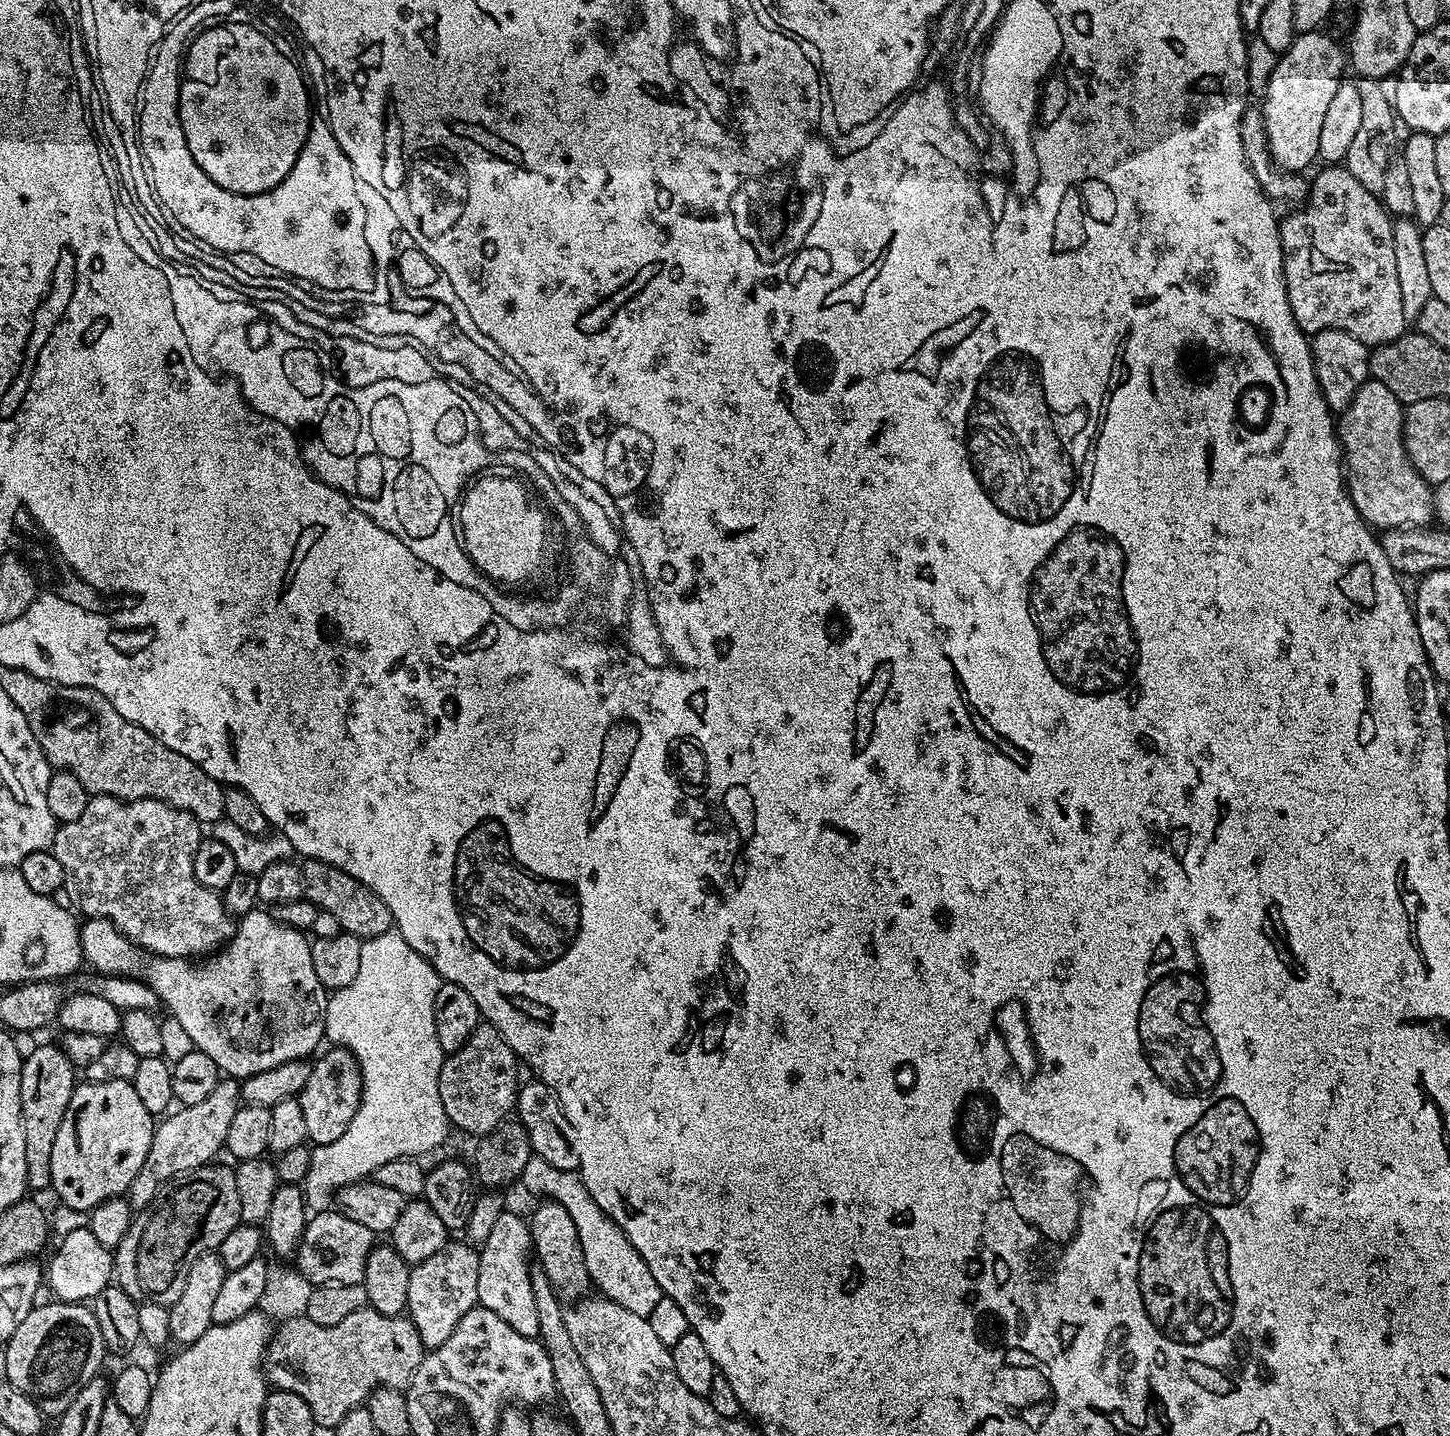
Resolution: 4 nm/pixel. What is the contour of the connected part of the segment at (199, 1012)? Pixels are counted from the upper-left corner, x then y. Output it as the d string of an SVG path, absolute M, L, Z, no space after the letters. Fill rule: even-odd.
M253 910L246 915L239 917L236 925L236 934L219 949L211 958L169 958L166 956L153 955L144 964L144 984L156 991L156 999L161 1005L165 1004L167 1015L178 1018L182 1022L186 1034L190 1034L192 1047L195 1051L210 1054L214 1062L221 1066L227 1064L256 1064L252 1066L275 1066L294 1062L311 1057L317 1051L320 1039L325 1039L324 1019L326 1018L326 1006L330 992L324 988L322 982L318 980L317 971L314 970L314 963L311 957L311 943L309 937L299 928L292 928L289 924L282 924L275 915L268 910Z

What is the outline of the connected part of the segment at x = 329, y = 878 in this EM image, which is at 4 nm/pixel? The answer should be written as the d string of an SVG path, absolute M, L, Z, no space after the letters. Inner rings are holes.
M305 859L302 871L304 874L303 899L316 905L321 912L334 914L334 918L338 918L340 927L345 933L365 941L378 934L393 931L394 921L386 902L382 902L382 898L378 898L378 894L374 894L374 890L370 890L362 882L358 882L358 878L321 860Z

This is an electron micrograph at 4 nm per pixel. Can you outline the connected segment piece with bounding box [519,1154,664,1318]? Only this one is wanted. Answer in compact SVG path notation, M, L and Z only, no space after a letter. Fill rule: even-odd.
M533 1154L530 1162L526 1162L526 1170L522 1170L519 1183L524 1184L528 1192L533 1192L536 1198L557 1200L562 1206L566 1206L566 1214L574 1221L578 1230L578 1242L582 1242L582 1254L586 1258L586 1268L589 1281L602 1290L601 1295L631 1310L639 1317L648 1318L658 1302L664 1297L658 1282L654 1282L654 1276L650 1268L646 1266L630 1246L630 1238L613 1222L609 1216L590 1198L590 1190L581 1182L576 1172L558 1170L550 1166L550 1162L542 1162Z

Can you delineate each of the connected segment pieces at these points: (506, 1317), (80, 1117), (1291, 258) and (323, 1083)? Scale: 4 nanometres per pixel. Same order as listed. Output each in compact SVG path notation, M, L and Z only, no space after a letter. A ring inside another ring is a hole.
M505 1210L495 1219L490 1236L479 1245L478 1304L486 1310L494 1310L506 1326L518 1330L523 1336L538 1337L539 1324L534 1293L530 1288L530 1257L532 1229L529 1221L516 1212Z
M131 1080L77 1083L76 1089L70 1094L70 1106L66 1106L62 1126L58 1126L58 1138L54 1138L54 1154L50 1154L51 1191L56 1192L57 1198L66 1207L83 1214L90 1213L108 1199L123 1197L150 1150L153 1127L153 1113L142 1106L138 1090L134 1090Z
M1324 166L1321 169L1321 172L1316 177L1311 177L1308 198L1303 205L1289 211L1292 213L1285 220L1283 217L1279 221L1282 258L1284 259L1284 281L1286 282L1286 294L1290 298L1290 310L1294 314L1298 326L1306 334L1315 334L1327 328L1333 328L1334 330L1342 330L1346 334L1358 338L1358 342L1369 346L1394 342L1399 336L1405 335L1406 327L1410 321L1403 316L1402 312L1401 289L1398 287L1397 277L1397 261L1394 258L1393 217L1388 209L1384 207L1384 201L1380 199L1379 195L1366 190L1366 186L1362 186L1362 182L1358 182L1358 178L1354 178L1354 174L1350 174L1347 166Z
M339 1046L329 1049L325 1056L315 1057L310 1078L298 1097L302 1114L306 1118L308 1140L316 1146L338 1142L338 1138L342 1138L346 1126L358 1110L362 1094L362 1074L356 1055Z

